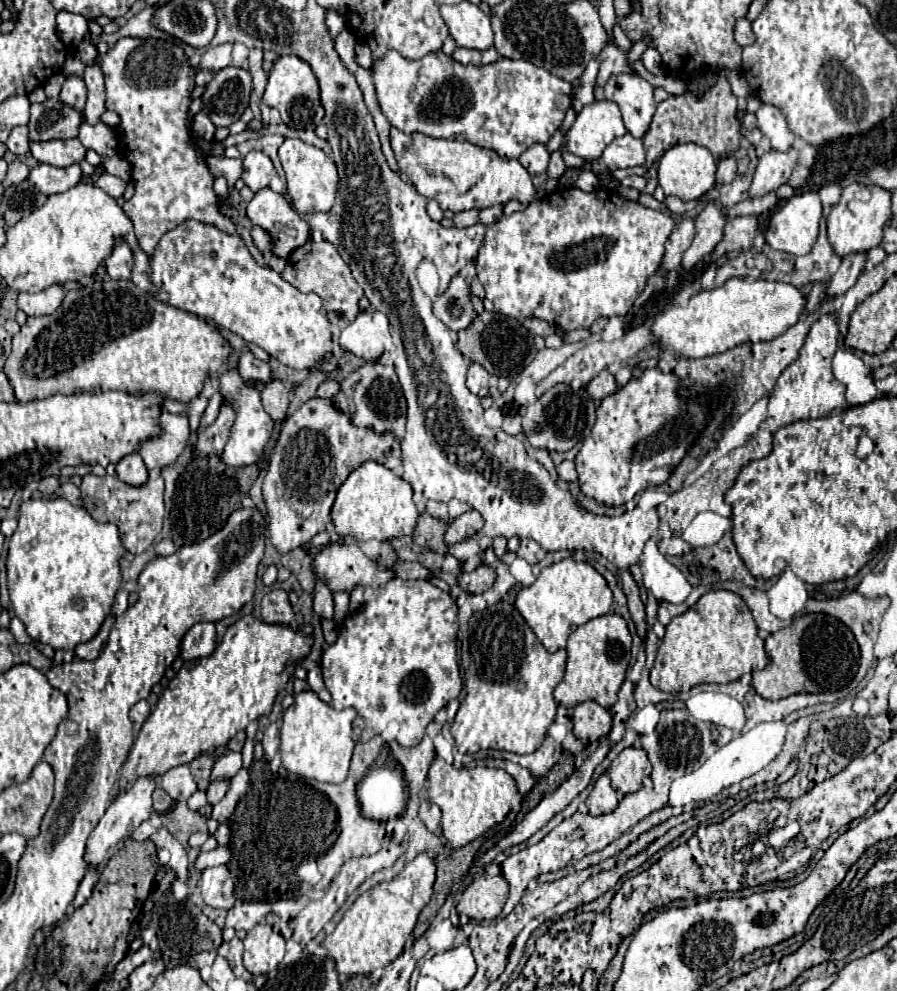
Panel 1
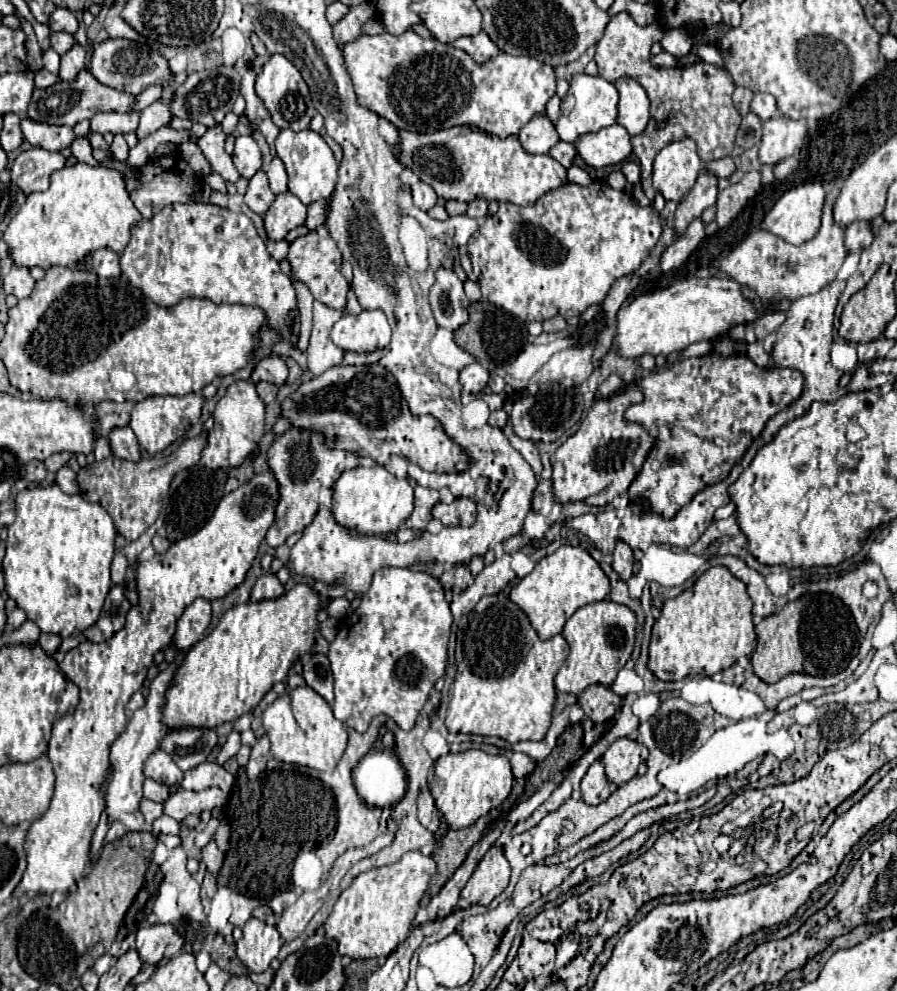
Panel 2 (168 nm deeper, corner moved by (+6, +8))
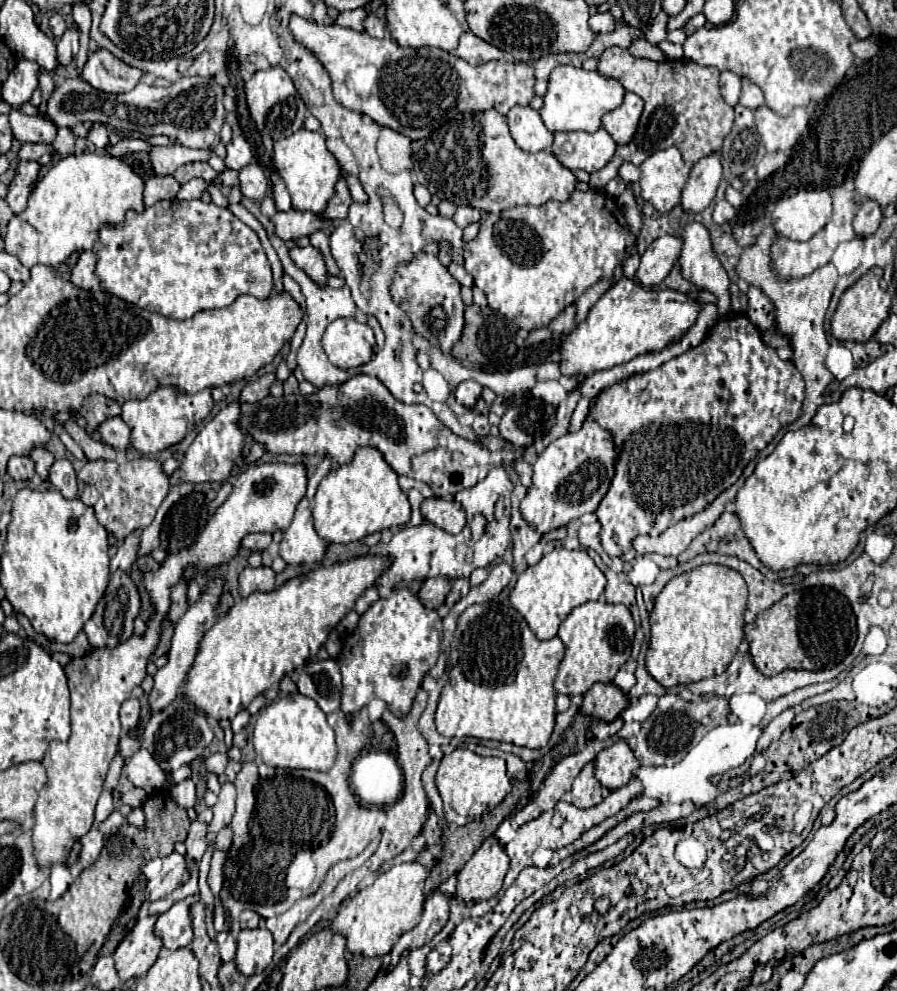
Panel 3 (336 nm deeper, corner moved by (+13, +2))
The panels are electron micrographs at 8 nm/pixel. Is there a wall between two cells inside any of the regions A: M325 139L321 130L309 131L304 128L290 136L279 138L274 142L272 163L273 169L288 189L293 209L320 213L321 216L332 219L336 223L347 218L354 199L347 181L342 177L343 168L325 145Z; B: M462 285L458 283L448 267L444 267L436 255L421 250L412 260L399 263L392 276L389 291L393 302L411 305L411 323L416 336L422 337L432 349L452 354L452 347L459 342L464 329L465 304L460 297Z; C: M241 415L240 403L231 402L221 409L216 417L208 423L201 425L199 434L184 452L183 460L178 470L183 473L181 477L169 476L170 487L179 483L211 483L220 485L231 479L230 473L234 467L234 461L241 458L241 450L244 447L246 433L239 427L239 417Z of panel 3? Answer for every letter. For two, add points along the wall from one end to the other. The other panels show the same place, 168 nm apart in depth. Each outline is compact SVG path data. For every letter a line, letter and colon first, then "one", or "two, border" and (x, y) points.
A: two, border (341, 176), (335, 184), (334, 195), (321, 213)
B: one
C: one

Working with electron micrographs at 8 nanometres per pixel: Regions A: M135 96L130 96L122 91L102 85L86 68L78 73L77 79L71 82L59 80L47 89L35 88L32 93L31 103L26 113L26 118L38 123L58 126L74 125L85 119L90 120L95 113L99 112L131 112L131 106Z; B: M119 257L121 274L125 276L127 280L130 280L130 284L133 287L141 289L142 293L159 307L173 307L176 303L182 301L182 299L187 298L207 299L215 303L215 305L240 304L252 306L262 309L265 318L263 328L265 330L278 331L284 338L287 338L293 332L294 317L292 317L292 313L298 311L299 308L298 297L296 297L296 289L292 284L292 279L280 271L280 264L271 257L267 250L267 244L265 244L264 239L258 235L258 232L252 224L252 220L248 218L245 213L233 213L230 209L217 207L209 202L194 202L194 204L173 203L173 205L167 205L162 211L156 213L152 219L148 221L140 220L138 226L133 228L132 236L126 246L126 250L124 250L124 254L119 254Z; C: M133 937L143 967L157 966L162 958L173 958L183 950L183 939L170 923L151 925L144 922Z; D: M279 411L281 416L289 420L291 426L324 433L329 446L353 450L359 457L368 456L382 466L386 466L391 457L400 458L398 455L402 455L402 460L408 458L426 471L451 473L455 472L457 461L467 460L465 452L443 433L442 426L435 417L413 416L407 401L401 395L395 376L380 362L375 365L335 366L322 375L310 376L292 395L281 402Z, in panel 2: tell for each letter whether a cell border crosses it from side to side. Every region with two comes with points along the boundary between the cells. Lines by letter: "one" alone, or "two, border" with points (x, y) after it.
A: one
B: one
C: one
D: one

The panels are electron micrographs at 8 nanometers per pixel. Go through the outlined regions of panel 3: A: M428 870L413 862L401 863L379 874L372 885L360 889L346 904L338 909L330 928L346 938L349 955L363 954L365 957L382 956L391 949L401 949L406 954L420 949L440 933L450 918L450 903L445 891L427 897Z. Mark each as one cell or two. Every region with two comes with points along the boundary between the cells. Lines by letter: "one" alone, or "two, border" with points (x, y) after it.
A: two, border (427, 897), (424, 900), (420, 919), (396, 941), (395, 948)

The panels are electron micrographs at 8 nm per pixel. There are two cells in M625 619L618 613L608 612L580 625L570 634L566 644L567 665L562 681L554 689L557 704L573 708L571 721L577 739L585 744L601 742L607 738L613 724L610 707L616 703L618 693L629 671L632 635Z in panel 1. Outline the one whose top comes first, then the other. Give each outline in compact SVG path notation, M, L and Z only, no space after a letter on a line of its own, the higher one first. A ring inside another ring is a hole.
M608 612L580 625L570 634L566 644L567 665L562 681L554 689L557 704L574 708L583 701L596 701L610 708L616 703L618 693L629 671L632 635L625 619L618 613Z
M583 701L573 708L571 721L573 722L573 732L577 739L581 739L585 744L601 742L607 738L613 724L610 708L602 707L596 701Z

